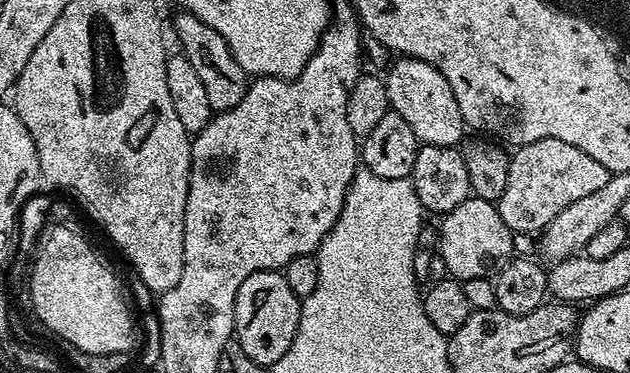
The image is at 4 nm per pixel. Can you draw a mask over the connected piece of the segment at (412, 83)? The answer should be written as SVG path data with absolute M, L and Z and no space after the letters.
M400 56L395 60L397 62L389 68L384 78L391 113L402 116L423 145L459 147L466 127L458 100L454 100L454 92L450 92L450 84L446 84L446 76L442 76L438 68L417 58Z

